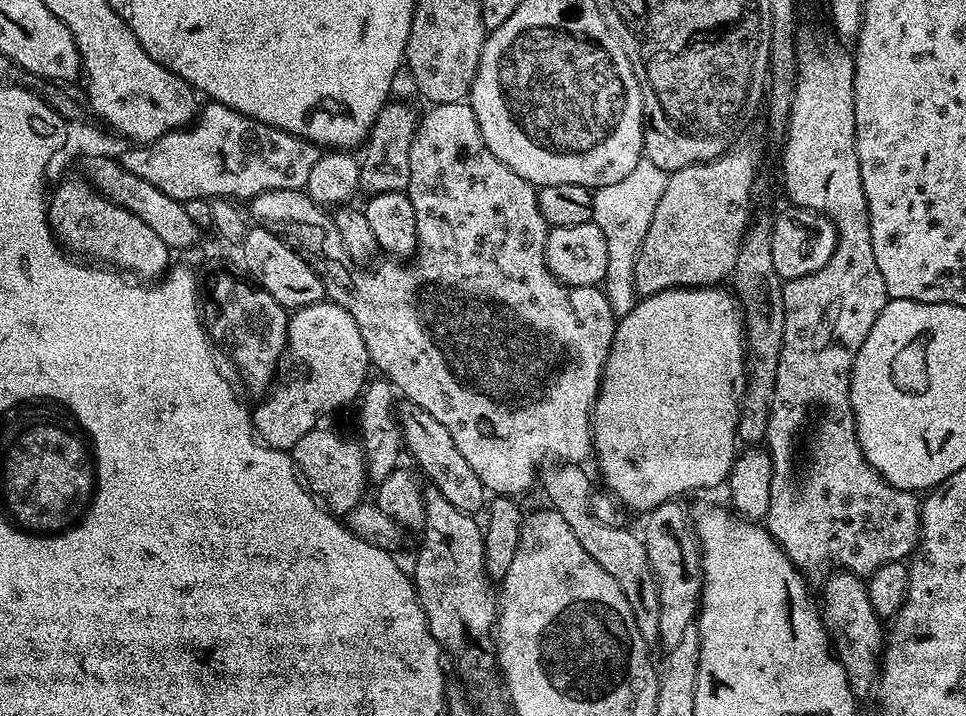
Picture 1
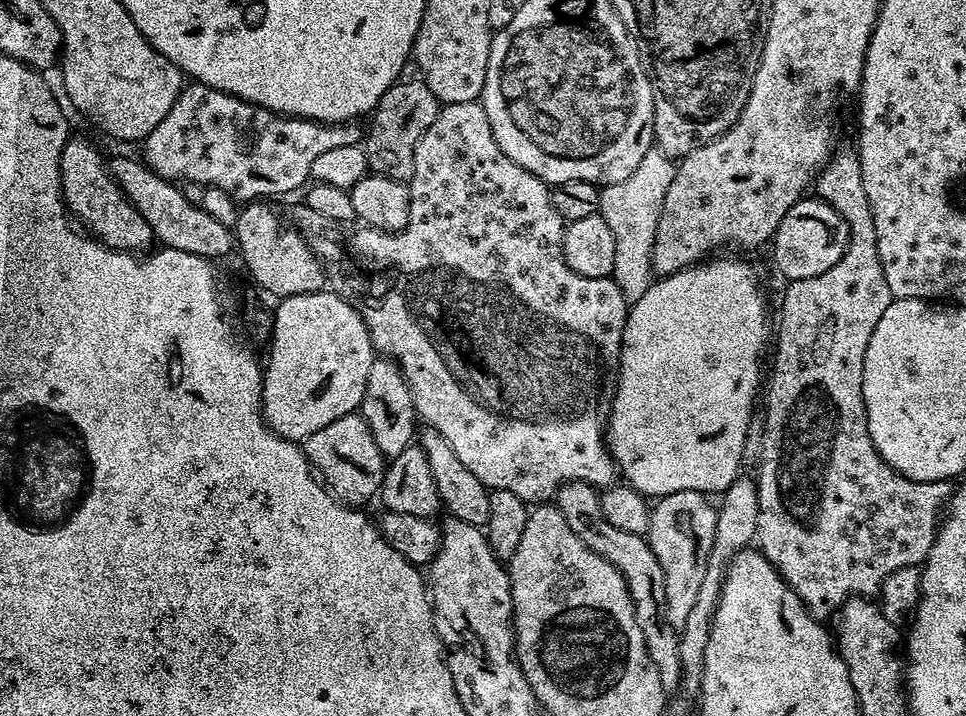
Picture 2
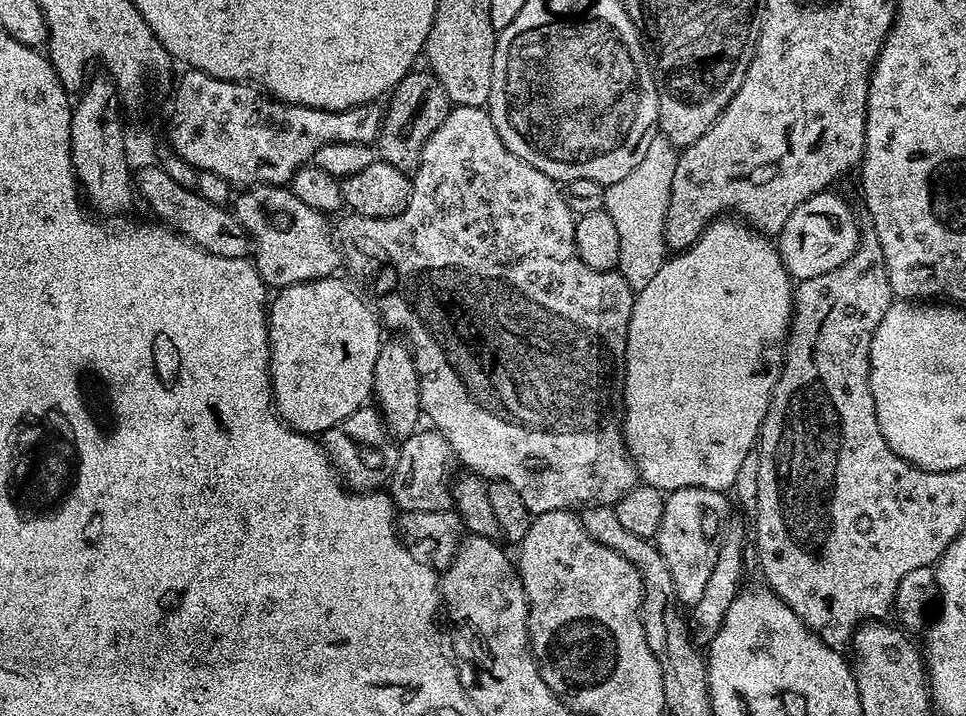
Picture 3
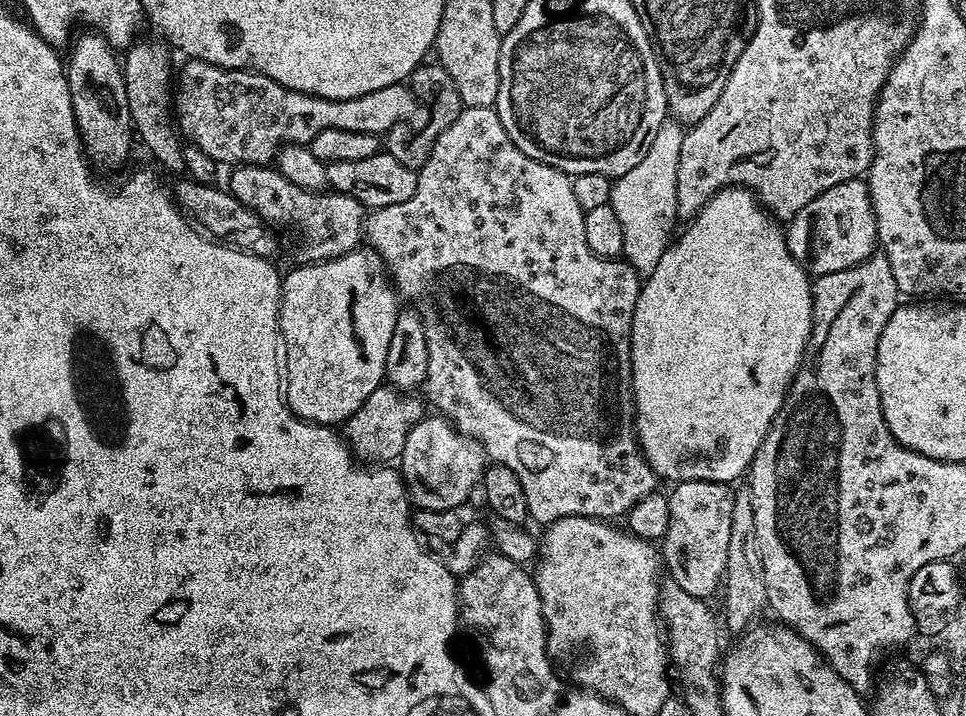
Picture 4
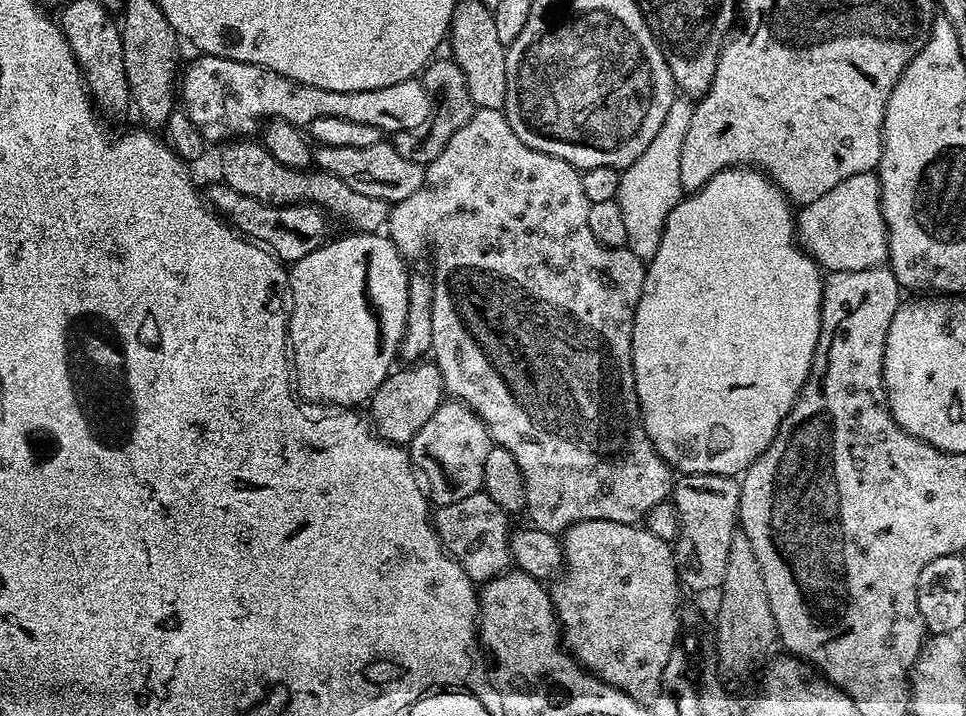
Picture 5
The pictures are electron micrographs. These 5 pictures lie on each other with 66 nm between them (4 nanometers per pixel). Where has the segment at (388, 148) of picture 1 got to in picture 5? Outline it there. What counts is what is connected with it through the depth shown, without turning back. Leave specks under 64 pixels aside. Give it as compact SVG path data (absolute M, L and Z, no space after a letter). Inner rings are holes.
M433 59L425 65L422 73L422 83L425 89L434 95L433 112L427 124L416 126L411 130L393 133L392 143L402 158L410 162L418 162L427 166L442 152L446 143L470 120L476 111L469 88L466 86L465 75L452 59Z

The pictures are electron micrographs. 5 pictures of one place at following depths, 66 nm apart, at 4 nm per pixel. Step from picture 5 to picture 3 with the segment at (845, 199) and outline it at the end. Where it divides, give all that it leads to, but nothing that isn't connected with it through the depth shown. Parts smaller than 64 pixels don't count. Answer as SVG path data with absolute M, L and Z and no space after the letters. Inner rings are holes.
M829 190L814 194L814 198L806 198L806 202L802 202L802 206L790 214L778 237L778 251L789 277L799 282L838 270L838 266L842 266L842 262L854 254L859 241L860 224L851 206L836 190Z

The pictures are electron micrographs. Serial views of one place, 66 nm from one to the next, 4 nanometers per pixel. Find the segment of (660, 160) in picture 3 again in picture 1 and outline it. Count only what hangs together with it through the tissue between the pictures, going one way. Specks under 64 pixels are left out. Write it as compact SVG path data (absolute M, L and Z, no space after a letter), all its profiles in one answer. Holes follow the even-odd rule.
M641 158L638 166L634 166L622 182L592 192L592 220L606 237L606 278L602 287L610 302L610 310L614 310L617 318L630 314L636 305L638 293L634 286L634 266L642 238L646 238L646 230L650 230L650 218L654 218L658 198L662 198L666 190L668 177L669 173L654 166L654 162Z

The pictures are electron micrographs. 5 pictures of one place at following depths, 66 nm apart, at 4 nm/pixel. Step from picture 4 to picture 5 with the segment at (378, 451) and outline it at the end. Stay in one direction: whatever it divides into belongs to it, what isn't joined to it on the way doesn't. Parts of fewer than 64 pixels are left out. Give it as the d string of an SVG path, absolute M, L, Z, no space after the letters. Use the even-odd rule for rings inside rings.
M416 362L411 366L404 366L401 372L396 370L389 374L382 386L378 386L378 390L372 395L370 423L376 435L390 441L391 444L411 445L418 430L422 430L422 426L430 422L434 410L438 410L445 396L444 383L435 363Z

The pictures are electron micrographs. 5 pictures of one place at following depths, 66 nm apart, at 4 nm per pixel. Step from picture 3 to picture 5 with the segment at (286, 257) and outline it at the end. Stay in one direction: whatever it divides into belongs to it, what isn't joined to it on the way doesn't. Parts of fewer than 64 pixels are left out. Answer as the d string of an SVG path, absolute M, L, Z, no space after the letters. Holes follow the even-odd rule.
M236 138L221 148L224 149L220 152L219 179L238 190L238 194L253 196L266 204L311 202L323 208L325 213L345 220L352 227L349 229L356 232L380 232L388 223L390 206L386 201L358 194L358 190L350 190L350 186L346 186L346 182L342 182L342 178L332 172L284 166L278 162L278 158L274 158L274 154L264 149L263 143L252 138Z

